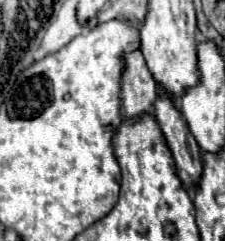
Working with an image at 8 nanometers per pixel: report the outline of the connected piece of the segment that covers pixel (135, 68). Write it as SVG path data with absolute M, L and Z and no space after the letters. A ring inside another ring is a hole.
M141 49L123 55L121 99L125 117L137 117L143 111L151 111L157 99L157 83L151 77Z

